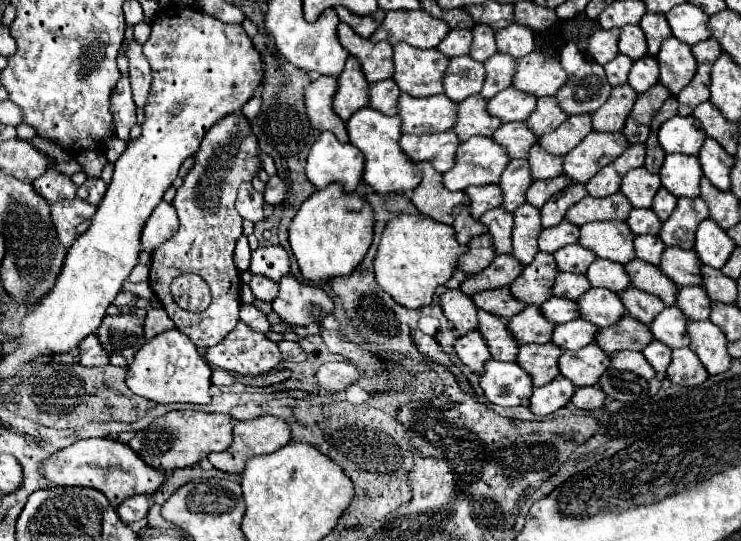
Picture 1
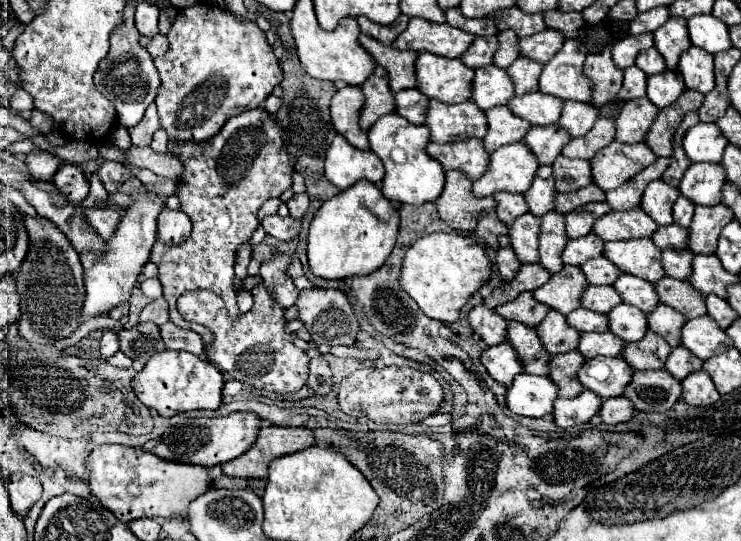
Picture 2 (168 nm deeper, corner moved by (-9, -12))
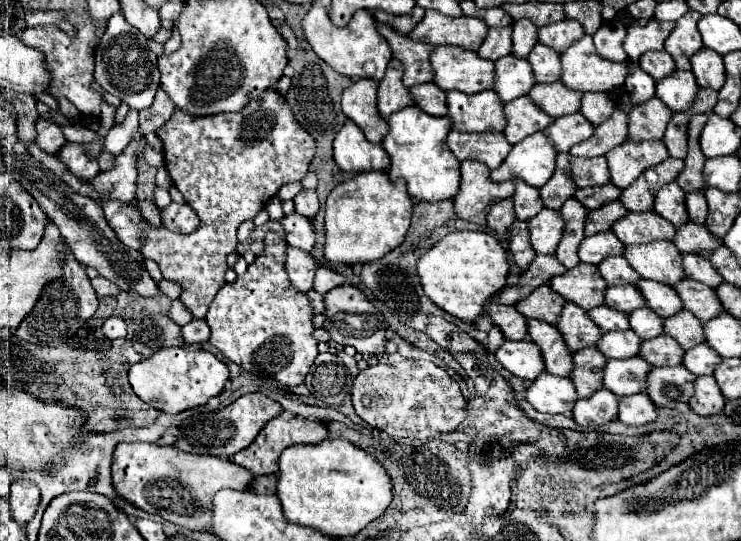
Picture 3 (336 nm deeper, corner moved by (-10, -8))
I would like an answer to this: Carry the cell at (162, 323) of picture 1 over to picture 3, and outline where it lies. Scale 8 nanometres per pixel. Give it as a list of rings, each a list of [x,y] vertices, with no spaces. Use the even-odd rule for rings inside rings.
[[[191,320],[189,324],[181,326],[181,336],[187,346],[203,344],[209,340],[209,326],[205,320]]]

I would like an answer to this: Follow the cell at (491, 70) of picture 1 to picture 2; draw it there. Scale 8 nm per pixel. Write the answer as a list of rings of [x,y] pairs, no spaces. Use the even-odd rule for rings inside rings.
[[[520,56],[510,68],[508,74],[514,78],[514,86],[516,86],[516,94],[528,94],[528,92],[538,92],[538,78],[542,72],[544,64],[530,60],[526,56]]]

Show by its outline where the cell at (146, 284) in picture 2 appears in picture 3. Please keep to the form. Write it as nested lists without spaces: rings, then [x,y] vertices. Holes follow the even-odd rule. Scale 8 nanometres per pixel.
[[[161,280],[159,284],[159,290],[161,290],[161,294],[165,294],[165,296],[169,296],[171,300],[175,300],[175,298],[179,298],[179,294],[181,294],[181,286],[179,284],[175,284],[175,282],[167,282],[167,280]]]

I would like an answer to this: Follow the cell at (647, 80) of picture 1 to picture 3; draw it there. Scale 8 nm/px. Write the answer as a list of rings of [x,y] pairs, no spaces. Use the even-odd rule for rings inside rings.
[[[675,70],[671,76],[665,76],[665,80],[659,80],[655,84],[655,94],[661,98],[673,112],[687,110],[693,104],[695,92],[699,90],[693,72]]]

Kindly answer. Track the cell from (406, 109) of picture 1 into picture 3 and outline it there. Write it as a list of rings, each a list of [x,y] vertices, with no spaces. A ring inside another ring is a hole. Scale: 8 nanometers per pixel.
[[[493,90],[471,96],[447,92],[447,118],[451,120],[451,130],[459,132],[503,132],[505,128],[503,102],[497,100]]]

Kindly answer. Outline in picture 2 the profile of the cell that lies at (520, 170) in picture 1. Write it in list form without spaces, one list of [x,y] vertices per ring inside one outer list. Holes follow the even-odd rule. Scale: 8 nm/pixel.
[[[540,166],[538,176],[534,178],[534,184],[524,194],[524,198],[530,206],[530,212],[534,216],[544,216],[544,214],[552,212],[554,210],[554,196],[556,196],[556,188],[554,188],[552,166]]]

